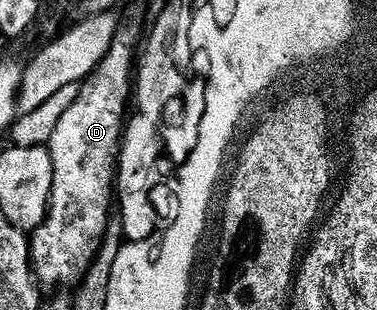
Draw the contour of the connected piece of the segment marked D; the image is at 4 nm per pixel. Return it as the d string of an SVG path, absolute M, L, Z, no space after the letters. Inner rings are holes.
M130 21L118 30L117 40L107 51L102 62L93 73L81 83L78 101L64 111L64 119L52 131L52 139L48 146L52 155L52 195L50 209L46 213L46 222L32 233L32 264L37 280L46 285L77 286L102 246L106 237L106 229L112 224L110 208L116 205L116 174L119 169L119 157L122 153L123 132L127 126L128 112L126 104L132 101L132 86L136 76L136 53L134 41L141 42L144 37L142 25L138 21Z

